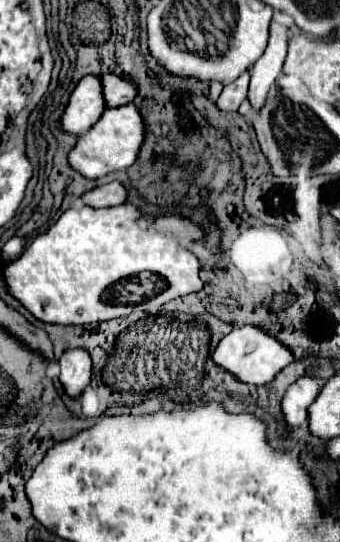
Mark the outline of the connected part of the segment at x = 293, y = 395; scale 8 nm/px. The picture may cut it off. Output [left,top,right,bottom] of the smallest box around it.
[282,376,320,432]

